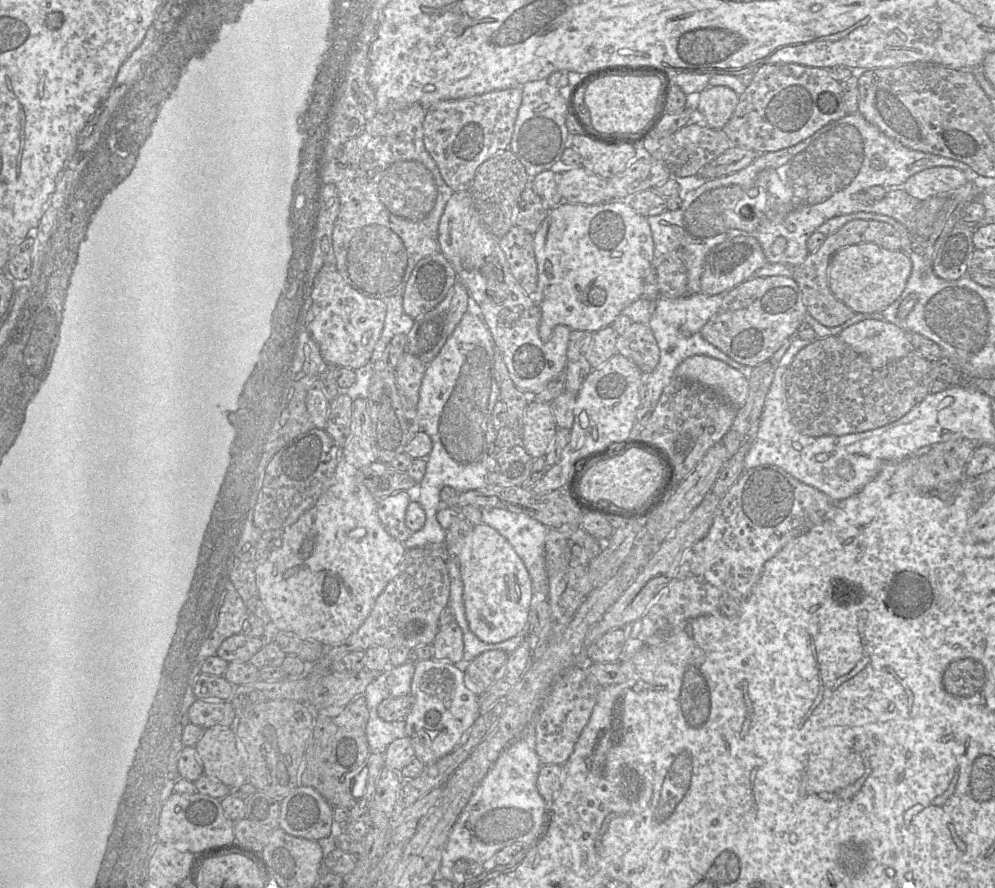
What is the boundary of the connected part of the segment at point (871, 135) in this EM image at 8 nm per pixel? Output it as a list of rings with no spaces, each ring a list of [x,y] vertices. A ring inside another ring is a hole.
[[[859,112],[847,114],[794,146],[759,154],[749,166],[740,171],[705,180],[697,189],[682,194],[683,201],[677,210],[666,209],[658,215],[646,217],[654,241],[654,263],[661,263],[665,255],[673,250],[681,251],[687,268],[687,294],[701,293],[700,278],[707,253],[730,237],[748,235],[759,241],[768,263],[790,266],[795,276],[810,253],[807,240],[831,218],[857,212],[882,214],[903,224],[910,233],[915,231],[915,213],[920,200],[908,194],[903,185],[911,176],[933,167],[973,170],[961,161],[909,149],[867,122]],[[873,186],[883,186],[889,191],[882,200],[872,205],[860,204],[857,200],[859,193],[867,192]],[[779,237],[786,239],[786,247],[782,253],[773,255],[772,246]]]

